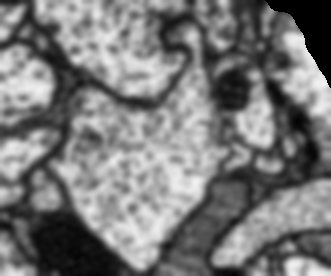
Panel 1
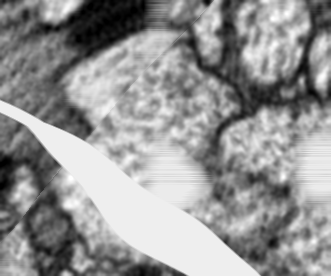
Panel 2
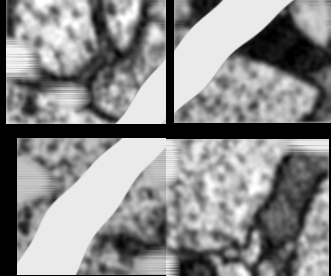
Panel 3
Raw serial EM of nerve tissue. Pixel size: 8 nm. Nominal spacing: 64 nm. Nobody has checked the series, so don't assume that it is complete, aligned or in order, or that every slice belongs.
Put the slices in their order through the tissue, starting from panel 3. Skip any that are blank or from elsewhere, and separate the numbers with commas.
3, 1, 2

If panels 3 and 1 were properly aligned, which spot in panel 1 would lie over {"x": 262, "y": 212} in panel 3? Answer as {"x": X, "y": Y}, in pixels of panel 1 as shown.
{"x": 214, "y": 187}

